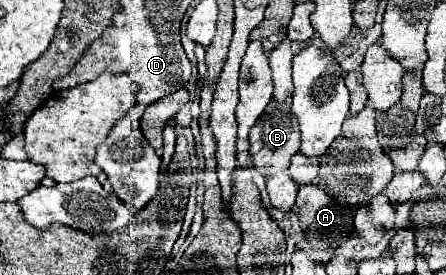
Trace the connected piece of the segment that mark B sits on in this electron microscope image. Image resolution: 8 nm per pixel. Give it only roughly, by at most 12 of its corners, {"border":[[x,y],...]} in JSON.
{"border":[[273,100],[249,132],[263,176],[285,172],[299,152],[299,126]]}

